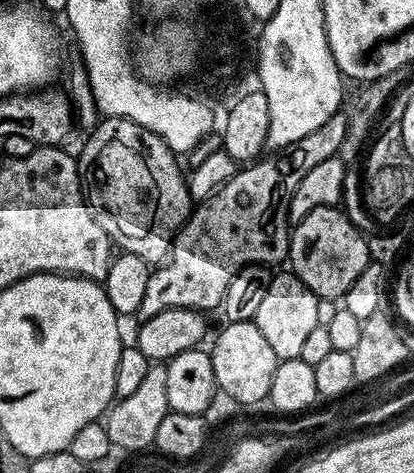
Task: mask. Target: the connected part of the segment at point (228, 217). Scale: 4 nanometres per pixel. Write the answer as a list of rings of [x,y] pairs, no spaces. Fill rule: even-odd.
[[[337,112],[319,131],[303,135],[288,149],[238,168],[233,178],[204,202],[203,208],[194,208],[173,238],[167,260],[150,272],[147,292],[136,316],[146,321],[159,311],[175,307],[210,311],[224,302],[231,279],[245,266],[277,267],[273,265],[284,262],[289,256],[291,195],[311,167],[340,154],[348,122],[344,112]]]

